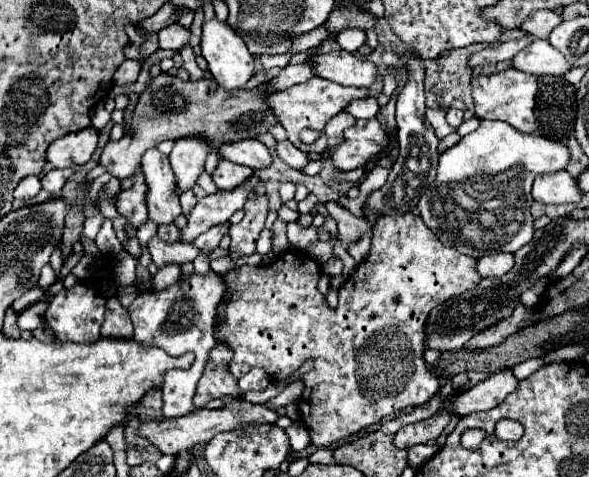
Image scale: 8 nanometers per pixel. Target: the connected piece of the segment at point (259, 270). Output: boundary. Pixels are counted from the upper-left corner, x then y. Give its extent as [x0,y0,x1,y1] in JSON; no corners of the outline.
[213,212,481,446]

